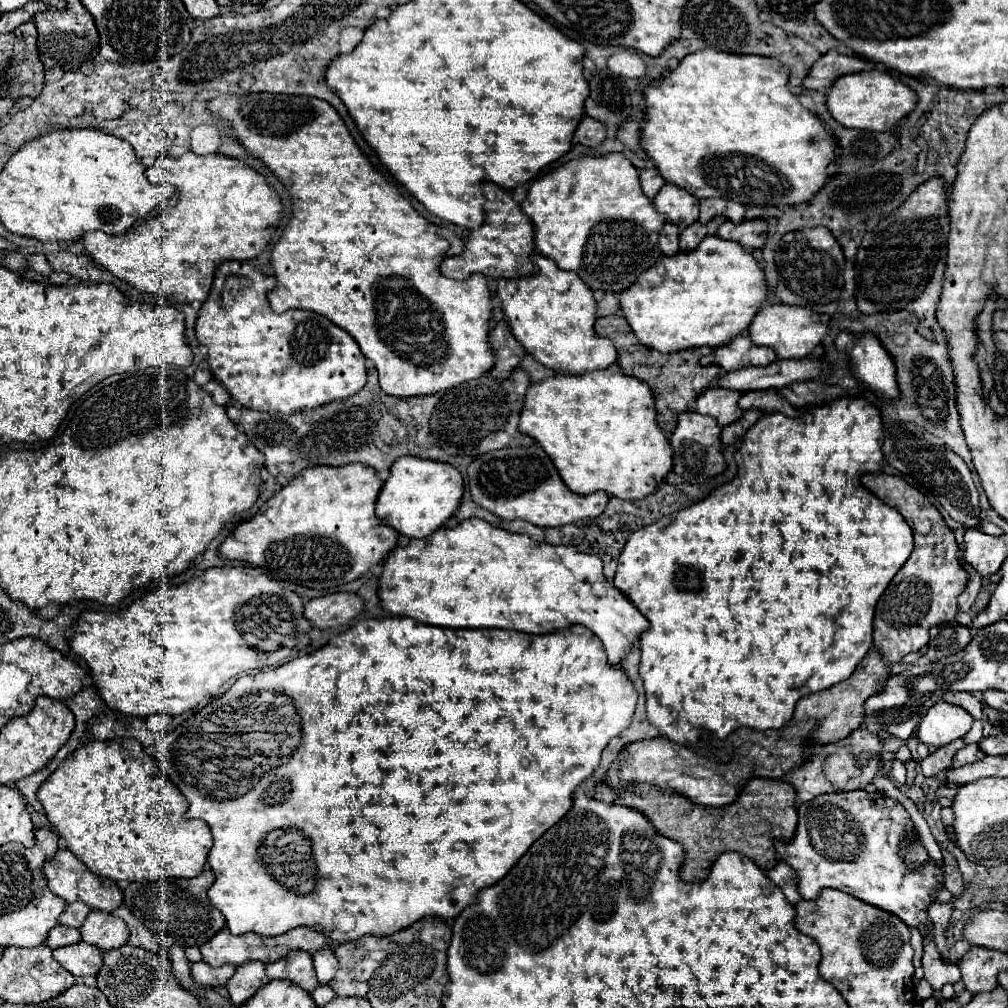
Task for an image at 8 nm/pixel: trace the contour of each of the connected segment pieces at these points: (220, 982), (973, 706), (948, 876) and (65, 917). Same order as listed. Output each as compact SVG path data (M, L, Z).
M196 962L196 964L192 964L190 972L192 972L194 982L210 986L210 988L218 988L218 986L224 986L230 980L230 976L234 974L234 970L236 968L230 966L230 964L220 966L220 968L212 968L206 962Z
M950 690L942 696L942 700L956 704L956 706L962 706L964 710L968 710L972 714L972 718L982 718L982 702L970 692L952 692Z
M942 850L942 854L944 854L944 864L946 864L944 866L946 868L946 872L944 872L944 886L952 892L952 896L962 894L962 878L960 878L960 870L956 866L956 860L946 850Z
M72 902L72 904L68 904L66 910L62 912L58 924L70 926L70 928L80 928L88 912L90 912L90 908L88 908L86 904L82 904L82 902Z

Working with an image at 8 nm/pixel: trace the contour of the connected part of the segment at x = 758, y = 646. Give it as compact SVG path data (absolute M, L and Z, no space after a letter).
M842 396L834 402L824 402L820 406L808 406L800 418L788 418L780 412L764 414L742 440L740 450L734 454L738 472L731 481L716 487L708 498L672 514L658 522L636 530L626 542L614 576L614 586L622 590L634 606L650 620L650 628L640 636L640 678L646 688L646 712L654 728L658 728L666 738L680 744L694 744L700 730L708 730L720 740L725 740L730 732L746 726L754 730L782 728L794 712L800 698L812 692L826 690L854 672L858 662L866 656L872 646L872 618L874 606L894 574L912 554L914 536L906 520L892 506L882 504L882 500L862 486L860 476L864 473L880 473L882 454L882 434L884 424L876 404L864 396Z

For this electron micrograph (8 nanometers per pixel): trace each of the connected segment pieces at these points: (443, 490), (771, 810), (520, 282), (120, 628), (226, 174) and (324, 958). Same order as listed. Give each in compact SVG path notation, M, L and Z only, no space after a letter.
M416 456L398 458L398 462L390 466L390 476L378 494L376 516L406 538L428 538L454 514L462 494L462 474L452 464L422 460Z
M752 778L740 796L730 804L722 808L710 808L710 806L698 806L690 800L674 794L674 792L662 792L658 794L640 794L636 790L644 790L642 786L626 786L626 790L612 790L606 786L598 786L598 800L604 804L624 804L628 808L634 808L642 812L652 826L666 838L682 844L684 848L684 864L680 868L680 878L684 882L702 882L712 862L718 858L718 854L734 850L744 856L748 856L756 866L762 870L770 870L776 864L776 850L772 840L774 838L792 838L796 830L796 792L792 784L782 780L766 780L766 778Z
M540 256L540 272L532 276L512 280L500 278L494 296L498 296L502 304L514 338L546 368L560 374L584 374L608 368L616 362L614 344L594 334L596 302L592 290L578 274L558 268L550 258Z
M252 566L208 568L200 578L192 578L190 582L150 590L124 610L86 610L78 618L70 648L88 664L88 672L94 678L100 698L112 710L142 718L160 712L180 716L212 698L232 676L264 668L268 662L270 666L278 666L274 664L278 662L274 660L274 654L282 652L286 662L292 650L296 652L308 646L308 632L312 626L302 616L304 600L269 577L264 569Z
M186 152L178 158L162 156L146 170L146 178L152 184L172 184L176 188L174 198L168 202L160 216L136 222L130 230L126 230L126 234L110 236L94 232L84 234L80 242L84 246L84 254L98 268L114 274L116 278L124 280L138 292L162 296L170 304L192 304L196 300L204 302L208 298L216 266L224 260L256 258L268 244L280 220L282 204L276 192L268 186L266 178L260 176L256 170L248 168L246 164L242 164L240 160L222 154L198 156L194 152Z
M332 950L316 952L316 954L312 956L312 960L314 960L316 974L318 974L318 982L320 982L320 984L328 984L328 982L334 978L336 970L338 970L338 960L336 960L334 952L332 952Z

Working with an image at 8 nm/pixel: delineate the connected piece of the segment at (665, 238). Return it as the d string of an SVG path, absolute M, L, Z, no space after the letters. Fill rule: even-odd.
M666 222L664 228L662 228L662 234L658 238L658 246L662 250L662 254L676 254L678 252L678 234L680 234L680 228Z

